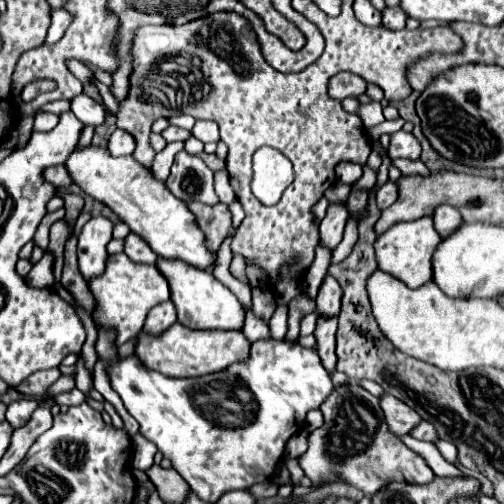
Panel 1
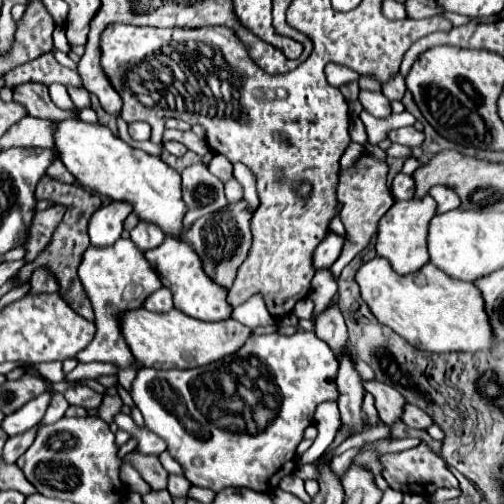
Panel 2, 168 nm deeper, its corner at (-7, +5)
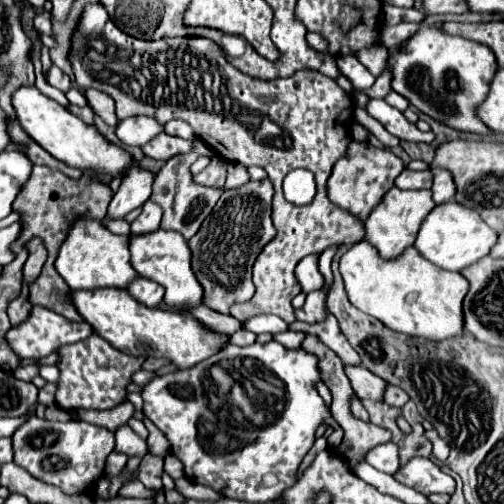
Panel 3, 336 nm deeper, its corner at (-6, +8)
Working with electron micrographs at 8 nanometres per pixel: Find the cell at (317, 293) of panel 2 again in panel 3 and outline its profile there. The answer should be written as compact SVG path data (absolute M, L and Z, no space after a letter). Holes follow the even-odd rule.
M282 332L282 334L274 336L274 340L280 342L284 348L300 348L300 344L302 344L304 338L306 336L302 332Z

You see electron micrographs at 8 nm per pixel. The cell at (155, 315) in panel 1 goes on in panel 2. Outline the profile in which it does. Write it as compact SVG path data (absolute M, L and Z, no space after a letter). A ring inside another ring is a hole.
M161 287L159 291L155 291L147 301L145 301L145 309L153 311L153 313L167 313L173 309L173 295L167 287Z

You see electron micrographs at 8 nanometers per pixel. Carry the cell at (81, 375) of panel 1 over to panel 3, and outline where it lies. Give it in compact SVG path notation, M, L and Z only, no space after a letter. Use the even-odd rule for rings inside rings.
M32 416L12 436L14 464L28 470L34 478L58 486L66 494L78 494L94 488L102 478L108 454L114 450L114 434L106 428L70 420L70 422L48 422Z

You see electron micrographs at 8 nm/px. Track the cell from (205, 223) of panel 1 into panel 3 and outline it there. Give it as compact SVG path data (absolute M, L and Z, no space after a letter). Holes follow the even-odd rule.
M246 182L240 188L224 190L212 214L202 222L200 232L188 242L192 250L192 272L204 288L202 304L214 312L230 314L230 306L242 304L254 296L252 266L268 244L274 240L276 228L272 224L272 182Z

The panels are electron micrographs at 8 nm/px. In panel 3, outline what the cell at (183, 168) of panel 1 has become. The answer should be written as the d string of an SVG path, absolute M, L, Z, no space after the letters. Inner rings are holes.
M174 156L174 158L170 158L170 160L160 168L160 172L158 172L158 190L160 190L160 192L156 192L156 184L154 184L154 190L152 190L152 196L150 196L150 200L154 200L156 204L160 204L162 210L164 210L160 228L164 228L164 230L176 230L176 232L180 232L186 240L190 240L190 238L198 232L200 224L202 224L204 218L212 212L214 204L218 202L218 198L220 198L220 194L222 194L222 192L216 190L216 188L208 188L208 186L198 186L198 184L194 184L194 182L192 182L192 174L190 174L190 170L188 170L188 164L190 164L190 162L192 162L192 160L184 160L184 156Z

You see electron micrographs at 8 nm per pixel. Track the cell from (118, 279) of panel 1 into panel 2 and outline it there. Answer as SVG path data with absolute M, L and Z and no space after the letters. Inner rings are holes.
M119 239L111 247L89 247L79 265L79 279L93 303L97 333L95 333L95 339L83 351L79 351L77 359L81 363L89 363L89 361L113 363L119 369L117 379L123 385L123 389L125 389L125 383L129 383L131 387L131 381L137 375L137 369L135 369L137 359L131 357L131 351L123 341L121 315L133 309L141 309L147 295L155 293L159 287L163 287L163 283L155 275L155 269L151 267L151 263L147 263L143 251L139 251L131 239Z

